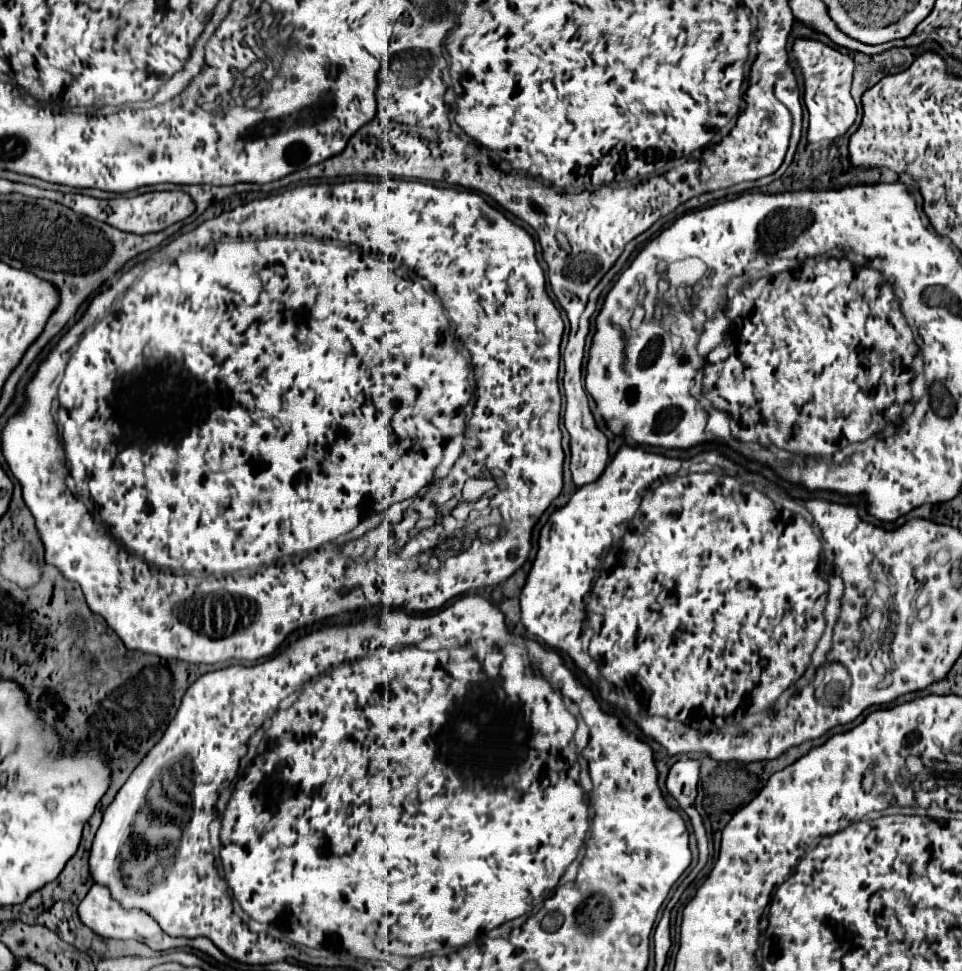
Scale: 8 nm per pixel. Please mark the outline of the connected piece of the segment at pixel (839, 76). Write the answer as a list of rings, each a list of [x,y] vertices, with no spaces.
[[[813,39],[795,41],[793,53],[797,57],[797,63],[801,65],[801,73],[805,75],[803,99],[809,111],[809,143],[841,137],[857,119],[857,105],[849,93],[853,77],[853,59]]]

